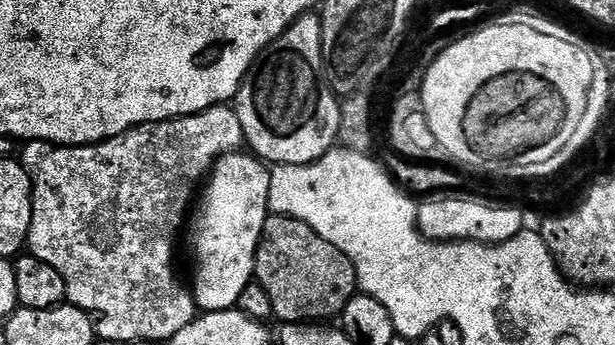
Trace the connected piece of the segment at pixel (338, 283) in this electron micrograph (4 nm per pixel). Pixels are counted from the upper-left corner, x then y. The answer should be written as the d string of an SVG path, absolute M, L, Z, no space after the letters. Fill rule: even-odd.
M270 214L263 225L257 256L253 258L253 274L256 282L267 289L274 316L282 324L336 320L359 291L357 270L351 260L331 241L319 237L311 225L289 215Z

